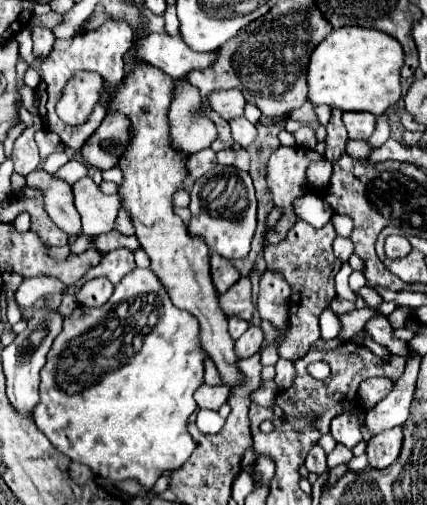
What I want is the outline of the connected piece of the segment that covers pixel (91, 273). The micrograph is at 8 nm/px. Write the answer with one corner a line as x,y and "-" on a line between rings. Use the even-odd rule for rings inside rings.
127,249
109,251
109,253
101,259
101,263
99,263
97,267
89,269
89,271
85,273
85,277
81,277
67,293
69,293
69,295
75,295
75,293
83,287
85,281
95,279
95,277
107,277
111,283
117,285
117,283
121,281
121,277
125,277
125,275
131,273
133,269
135,269
135,261
133,261
133,253
131,253
131,251
127,251

